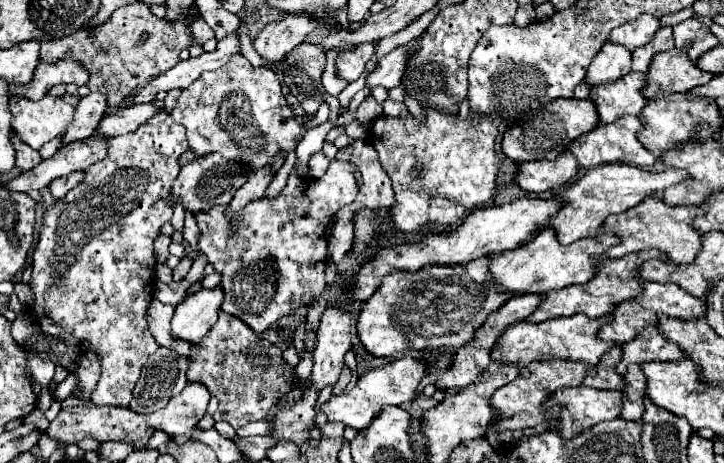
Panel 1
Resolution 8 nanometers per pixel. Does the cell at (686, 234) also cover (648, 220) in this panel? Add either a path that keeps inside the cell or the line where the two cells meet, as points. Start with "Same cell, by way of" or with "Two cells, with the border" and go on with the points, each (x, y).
Same cell, by way of (667, 225)

